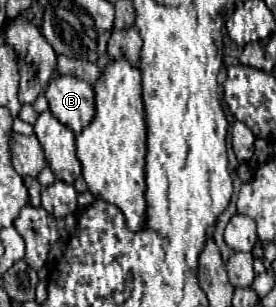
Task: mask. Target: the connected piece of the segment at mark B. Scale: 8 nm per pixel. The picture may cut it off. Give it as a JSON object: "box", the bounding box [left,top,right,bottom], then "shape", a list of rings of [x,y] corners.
{"box":[46,76,92,134],"shape":[[[56,76],[46,88],[50,112],[70,130],[80,134],[92,120],[92,86],[74,76]]]}

